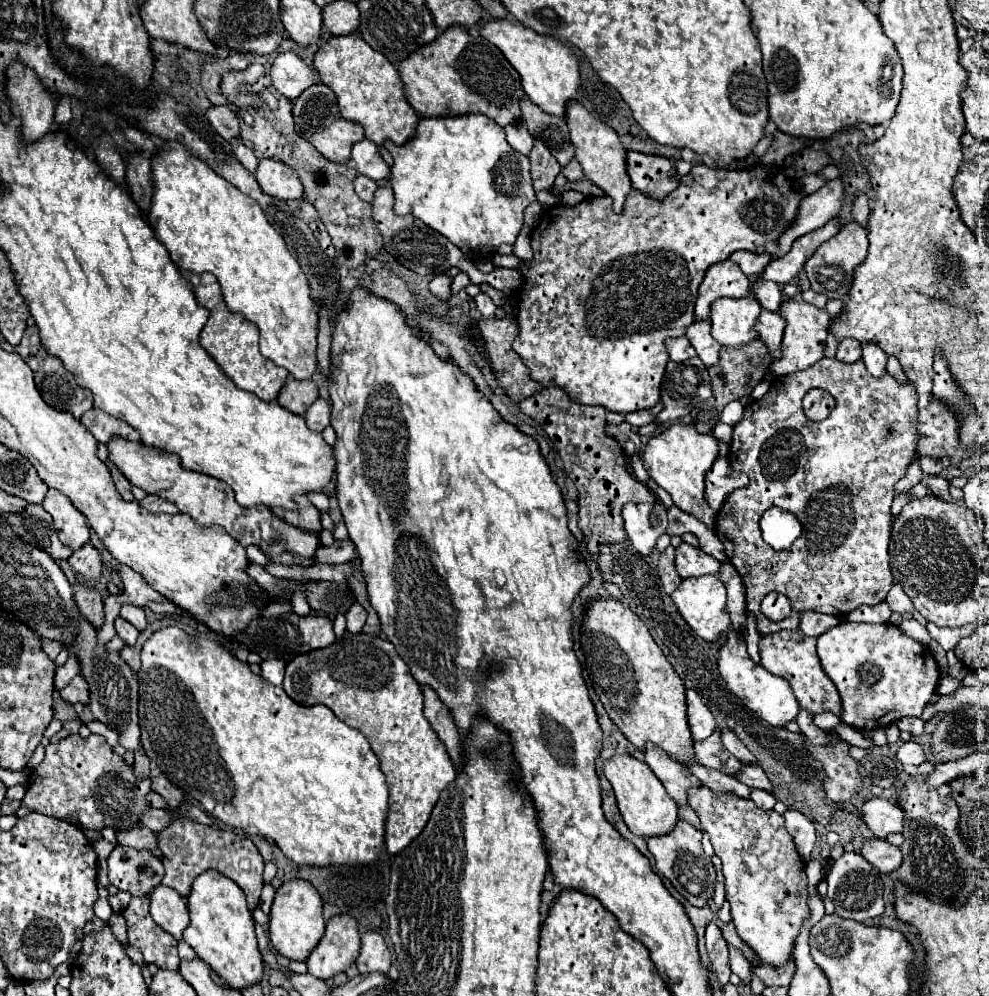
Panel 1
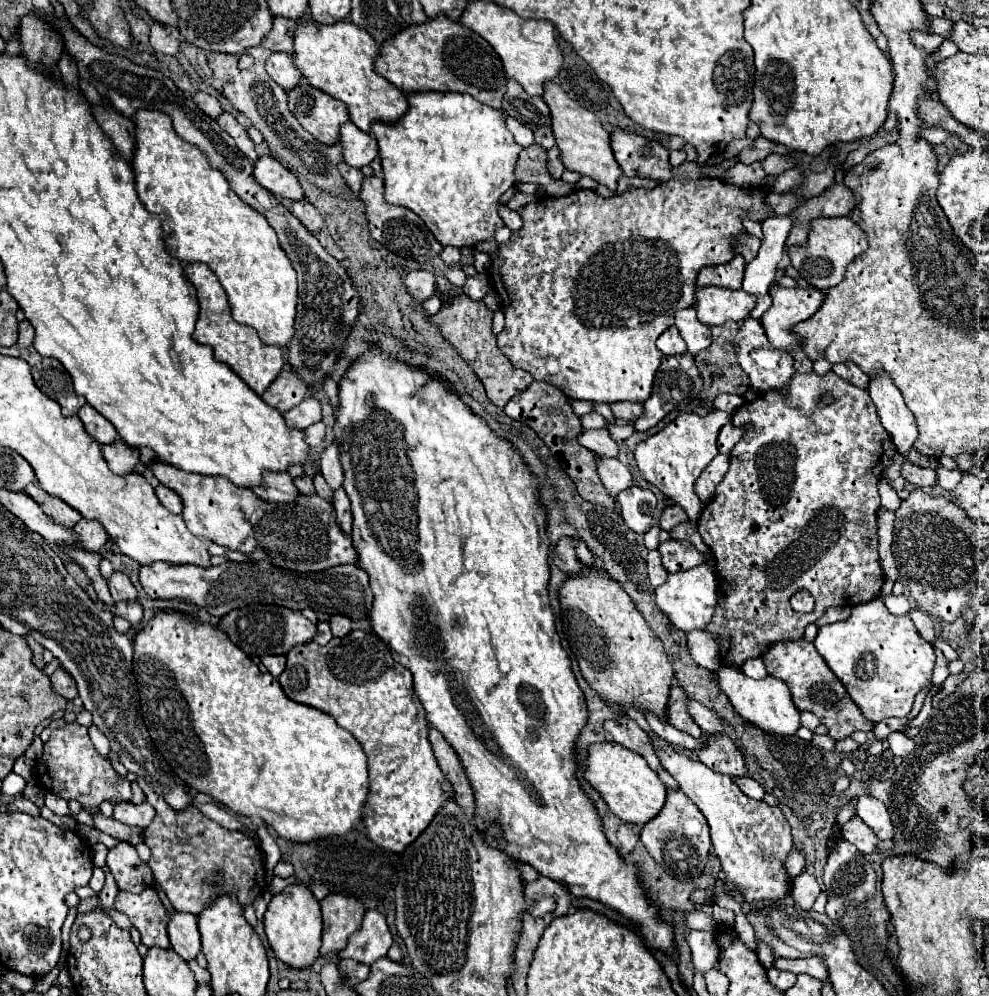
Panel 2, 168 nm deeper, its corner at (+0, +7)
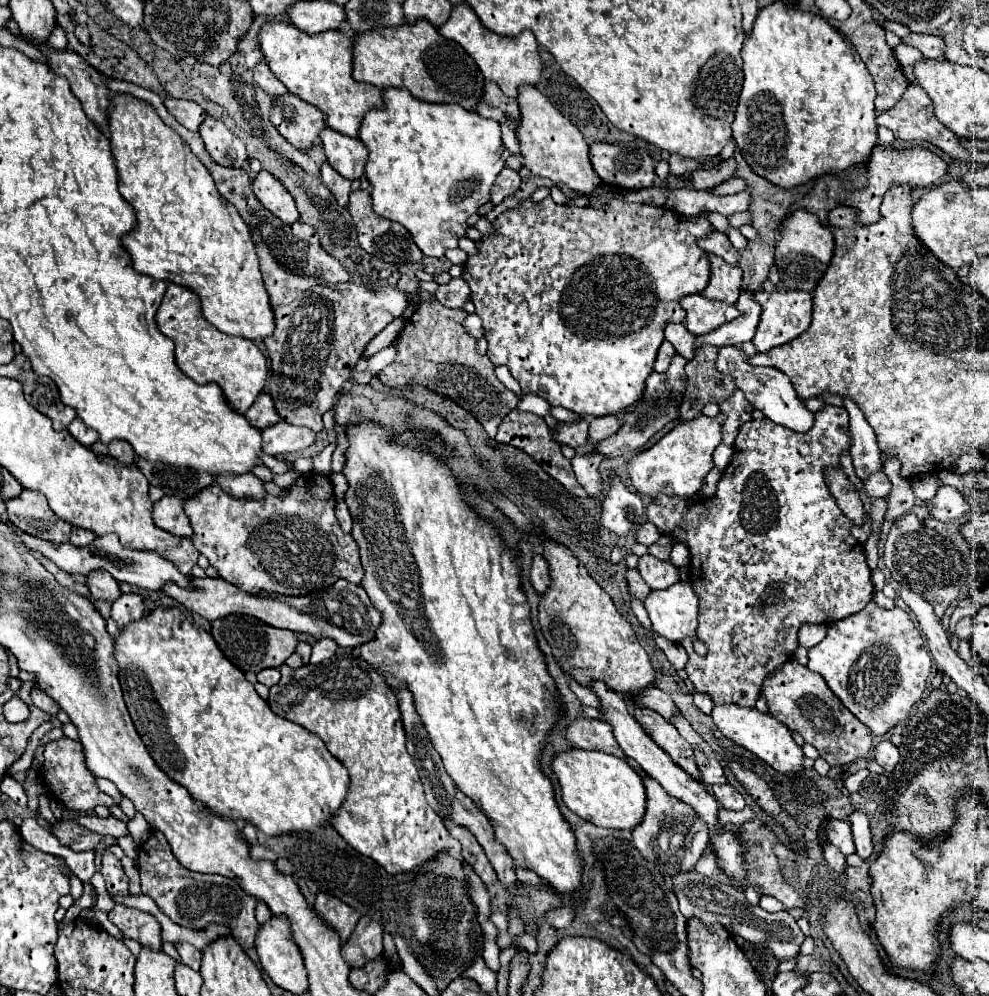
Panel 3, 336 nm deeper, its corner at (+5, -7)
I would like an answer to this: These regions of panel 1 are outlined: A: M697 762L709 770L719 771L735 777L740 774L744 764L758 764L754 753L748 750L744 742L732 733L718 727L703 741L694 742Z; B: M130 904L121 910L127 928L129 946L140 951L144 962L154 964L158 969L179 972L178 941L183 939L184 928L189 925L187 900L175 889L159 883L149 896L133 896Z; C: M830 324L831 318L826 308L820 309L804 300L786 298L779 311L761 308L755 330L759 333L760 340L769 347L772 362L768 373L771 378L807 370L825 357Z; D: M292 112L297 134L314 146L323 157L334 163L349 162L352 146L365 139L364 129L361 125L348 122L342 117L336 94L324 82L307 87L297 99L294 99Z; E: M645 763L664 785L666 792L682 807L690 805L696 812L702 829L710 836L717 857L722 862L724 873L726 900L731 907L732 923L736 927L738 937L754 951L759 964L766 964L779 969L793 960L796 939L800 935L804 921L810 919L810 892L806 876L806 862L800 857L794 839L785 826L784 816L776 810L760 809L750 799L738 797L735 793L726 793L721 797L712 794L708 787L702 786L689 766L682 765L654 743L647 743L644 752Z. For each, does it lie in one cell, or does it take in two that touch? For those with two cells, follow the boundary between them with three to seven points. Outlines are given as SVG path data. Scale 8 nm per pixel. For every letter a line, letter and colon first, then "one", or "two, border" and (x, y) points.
A: two, border (722, 729), (720, 735), (723, 746), (745, 763)
B: two, border (149, 896), (148, 914), (178, 940)
C: two, border (779, 311), (786, 323), (780, 343), (780, 356), (772, 361)
D: one
E: two, border (702, 786), (692, 787), (687, 792), (687, 802), (689, 804)

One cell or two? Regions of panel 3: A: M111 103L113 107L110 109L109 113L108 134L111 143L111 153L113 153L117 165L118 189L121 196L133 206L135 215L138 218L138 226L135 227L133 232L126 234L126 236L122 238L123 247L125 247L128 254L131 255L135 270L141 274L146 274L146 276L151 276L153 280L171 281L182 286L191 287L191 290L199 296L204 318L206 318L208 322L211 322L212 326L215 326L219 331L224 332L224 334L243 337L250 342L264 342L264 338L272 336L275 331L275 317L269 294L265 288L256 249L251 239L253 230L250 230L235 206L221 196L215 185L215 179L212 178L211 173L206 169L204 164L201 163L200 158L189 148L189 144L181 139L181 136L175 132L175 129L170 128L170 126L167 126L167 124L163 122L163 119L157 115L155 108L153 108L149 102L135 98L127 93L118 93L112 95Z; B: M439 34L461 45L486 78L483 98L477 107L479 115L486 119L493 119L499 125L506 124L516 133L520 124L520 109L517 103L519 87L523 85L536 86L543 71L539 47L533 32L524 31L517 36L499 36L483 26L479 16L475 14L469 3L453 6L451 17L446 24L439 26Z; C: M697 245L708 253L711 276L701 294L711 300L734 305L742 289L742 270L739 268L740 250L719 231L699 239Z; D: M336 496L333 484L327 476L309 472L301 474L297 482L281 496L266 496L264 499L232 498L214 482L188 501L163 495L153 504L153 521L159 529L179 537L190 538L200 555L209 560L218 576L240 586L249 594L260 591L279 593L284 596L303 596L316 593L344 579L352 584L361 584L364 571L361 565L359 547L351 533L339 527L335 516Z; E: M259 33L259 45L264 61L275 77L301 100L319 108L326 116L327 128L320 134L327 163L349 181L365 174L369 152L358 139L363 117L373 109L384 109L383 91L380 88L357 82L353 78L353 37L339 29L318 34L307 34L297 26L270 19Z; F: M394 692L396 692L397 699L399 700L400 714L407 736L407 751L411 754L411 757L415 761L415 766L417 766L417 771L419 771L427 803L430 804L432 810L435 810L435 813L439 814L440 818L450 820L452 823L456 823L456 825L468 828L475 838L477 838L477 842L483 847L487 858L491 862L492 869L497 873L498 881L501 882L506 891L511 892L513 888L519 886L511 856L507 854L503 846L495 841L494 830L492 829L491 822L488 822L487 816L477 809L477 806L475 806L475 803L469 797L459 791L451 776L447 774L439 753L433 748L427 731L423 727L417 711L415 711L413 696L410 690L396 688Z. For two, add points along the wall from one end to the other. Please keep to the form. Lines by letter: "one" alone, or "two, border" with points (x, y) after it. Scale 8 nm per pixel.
A: one
B: two, border (486, 80), (491, 80), (507, 96), (515, 98)
C: two, border (708, 254), (719, 255), (726, 261), (737, 265)
D: two, border (183, 502), (183, 511), (188, 517), (189, 525), (192, 529), (190, 537)
E: two, border (327, 127), (342, 133), (357, 138)
F: one

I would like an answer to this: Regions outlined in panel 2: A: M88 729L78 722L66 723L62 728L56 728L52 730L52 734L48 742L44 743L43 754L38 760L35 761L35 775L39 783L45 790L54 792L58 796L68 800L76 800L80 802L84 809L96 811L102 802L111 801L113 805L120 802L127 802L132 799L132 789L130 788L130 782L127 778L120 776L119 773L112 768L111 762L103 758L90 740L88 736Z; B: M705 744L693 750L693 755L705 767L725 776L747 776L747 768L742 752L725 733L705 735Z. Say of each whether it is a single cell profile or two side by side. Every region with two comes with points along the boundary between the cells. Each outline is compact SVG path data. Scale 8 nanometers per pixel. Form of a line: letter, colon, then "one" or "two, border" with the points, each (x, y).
A: one
B: one

